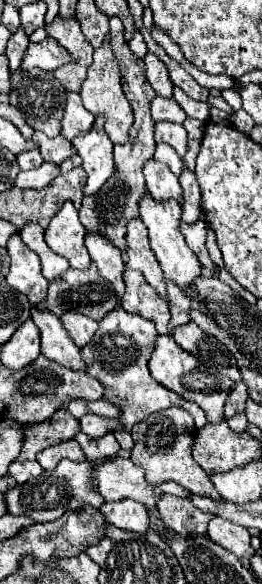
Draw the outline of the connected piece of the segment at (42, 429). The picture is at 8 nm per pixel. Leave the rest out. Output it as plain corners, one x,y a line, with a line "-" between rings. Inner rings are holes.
58,410
54,412
52,418
46,422
36,422
36,424
26,424
24,426
24,442
22,442
22,452
16,458
18,462
34,460
38,452
42,452
48,446
54,446
58,442
74,438
74,434
80,432
78,420
68,414
68,410

